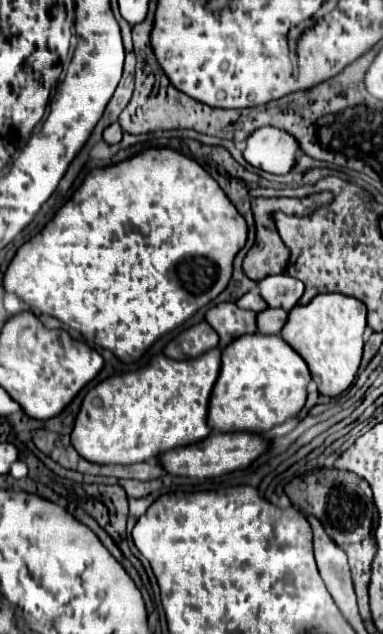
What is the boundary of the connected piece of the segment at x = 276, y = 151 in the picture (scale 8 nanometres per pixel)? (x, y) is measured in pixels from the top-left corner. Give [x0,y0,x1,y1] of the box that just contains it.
[243,127,299,175]

